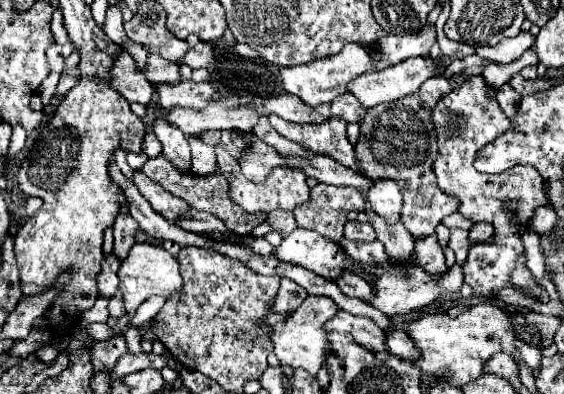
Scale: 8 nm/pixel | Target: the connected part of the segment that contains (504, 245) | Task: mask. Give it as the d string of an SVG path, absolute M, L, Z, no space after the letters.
M469 77L461 87L453 89L449 95L443 97L433 109L433 125L439 137L439 155L433 165L437 175L437 183L441 191L453 195L461 201L459 213L473 219L473 221L487 221L493 223L495 235L493 245L473 245L469 251L467 263L463 265L465 283L473 287L475 297L495 299L495 291L503 287L511 287L509 275L515 267L517 257L523 253L523 243L519 233L527 227L529 219L533 217L535 207L547 205L547 197L543 193L543 179L535 167L515 165L499 175L485 175L473 167L475 153L491 143L495 137L503 135L511 121L501 111L495 99L485 97L487 81L479 77Z

